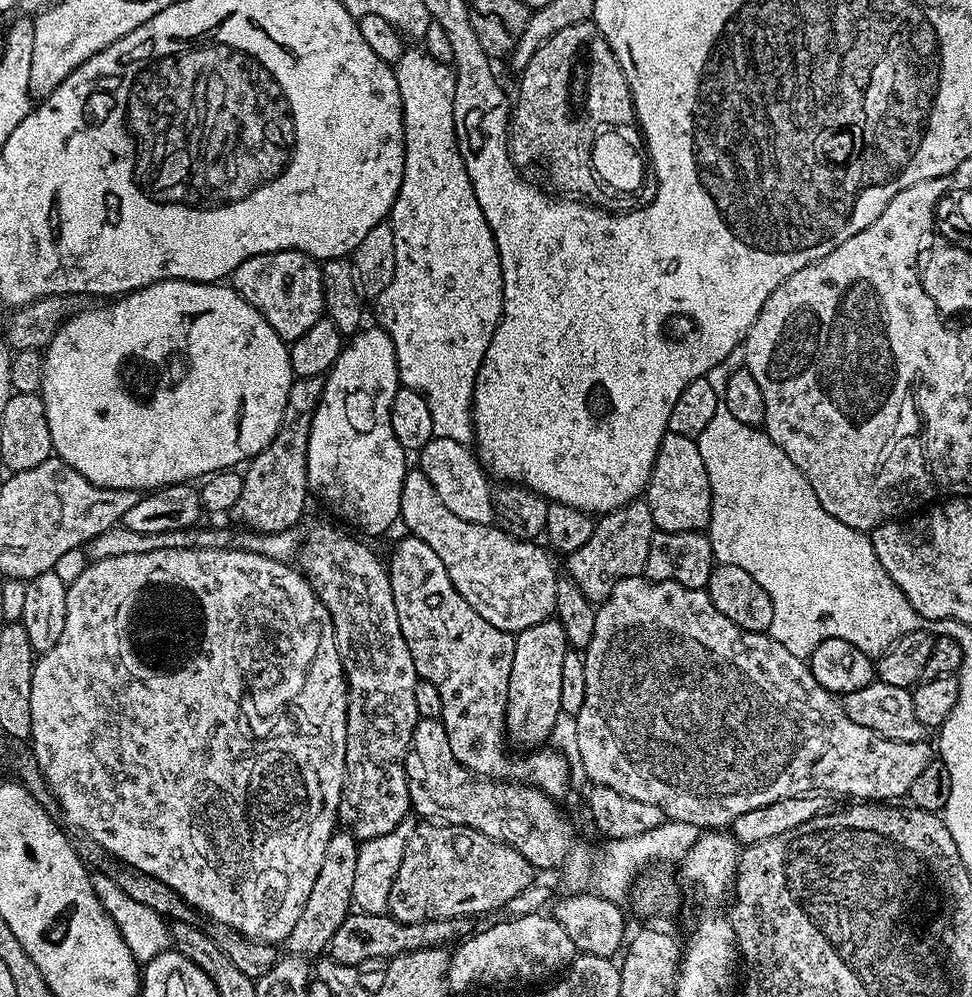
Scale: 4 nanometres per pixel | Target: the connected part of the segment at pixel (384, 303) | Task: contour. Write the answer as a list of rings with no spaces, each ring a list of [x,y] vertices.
[[[409,47],[397,58],[394,71],[398,84],[398,94],[402,98],[402,122],[404,123],[404,173],[402,186],[398,190],[398,198],[392,207],[390,223],[394,230],[394,278],[390,278],[390,286],[382,290],[382,294],[375,297],[376,312],[380,315],[379,327],[390,334],[390,342],[394,342],[395,360],[398,362],[400,383],[416,393],[427,398],[430,407],[430,418],[433,419],[433,436],[453,439],[469,445],[475,432],[472,426],[473,388],[476,385],[477,372],[481,368],[482,358],[494,338],[494,330],[500,322],[500,315],[504,313],[504,279],[502,266],[498,258],[498,246],[494,242],[494,234],[486,222],[486,214],[482,214],[482,206],[478,206],[478,198],[474,198],[474,186],[470,182],[470,174],[466,174],[466,166],[458,150],[456,135],[454,134],[454,90],[456,89],[456,73],[447,64],[432,58],[423,47]]]

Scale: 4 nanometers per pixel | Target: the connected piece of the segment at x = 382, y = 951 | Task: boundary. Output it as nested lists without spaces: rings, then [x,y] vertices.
[[[359,910],[353,911],[334,930],[330,945],[331,959],[351,964],[360,965],[368,958],[380,958],[389,961],[394,956],[400,956],[403,952],[413,952],[423,948],[443,948],[467,937],[473,931],[473,921],[468,918],[459,920],[431,920],[430,922],[418,922],[417,924],[403,924],[390,915],[379,916]]]

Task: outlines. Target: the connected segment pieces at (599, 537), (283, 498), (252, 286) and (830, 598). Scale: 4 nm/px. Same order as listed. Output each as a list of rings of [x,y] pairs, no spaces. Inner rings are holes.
[[[647,499],[632,500],[618,510],[605,512],[596,520],[596,529],[594,534],[590,534],[590,539],[578,550],[567,553],[567,575],[571,576],[572,581],[578,586],[578,590],[582,590],[582,594],[586,594],[586,598],[591,604],[599,606],[606,598],[610,598],[610,592],[614,590],[614,586],[618,586],[618,582],[643,573],[646,566],[646,554],[650,554],[650,538],[657,530]]]
[[[296,376],[286,398],[286,414],[278,434],[257,456],[250,461],[252,468],[243,473],[242,498],[232,507],[231,515],[241,520],[241,525],[256,532],[286,531],[295,528],[304,516],[304,503],[310,500],[308,491],[308,443],[314,410],[318,410],[324,377]]]
[[[271,252],[246,258],[232,272],[230,284],[285,342],[302,338],[325,315],[320,264],[305,252]]]
[[[723,406],[710,418],[706,430],[696,440],[706,466],[706,478],[710,478],[712,513],[706,529],[712,537],[712,549],[716,564],[742,566],[774,602],[774,622],[768,632],[790,650],[790,654],[811,658],[823,640],[842,638],[862,650],[862,654],[879,658],[893,642],[911,632],[921,631],[925,620],[910,606],[906,594],[878,562],[869,533],[838,522],[818,502],[814,486],[790,462],[790,458],[775,444],[768,433],[760,428],[751,428]]]

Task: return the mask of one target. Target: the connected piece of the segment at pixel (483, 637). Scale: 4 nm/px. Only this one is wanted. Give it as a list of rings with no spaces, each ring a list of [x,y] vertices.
[[[411,534],[397,546],[387,563],[390,590],[394,594],[394,610],[398,610],[398,626],[402,630],[402,638],[406,638],[406,646],[410,650],[410,658],[414,658],[417,677],[429,680],[438,688],[441,695],[441,714],[444,722],[444,736],[450,738],[450,750],[454,750],[454,758],[462,762],[477,776],[491,775],[492,768],[485,764],[493,758],[499,740],[503,739],[503,723],[508,709],[508,687],[510,686],[510,666],[514,666],[515,635],[498,630],[498,626],[490,626],[462,594],[450,582],[450,574],[446,574],[446,566],[422,538]]]

